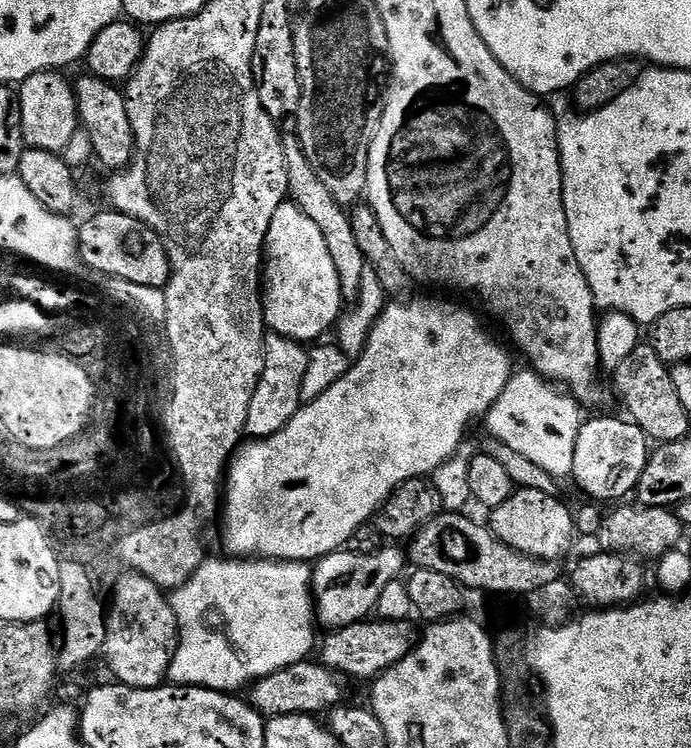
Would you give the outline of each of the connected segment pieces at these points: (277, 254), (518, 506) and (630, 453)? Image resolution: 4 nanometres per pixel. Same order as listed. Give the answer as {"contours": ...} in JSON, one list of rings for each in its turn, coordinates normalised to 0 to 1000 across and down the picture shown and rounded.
{"contours":[[[[412,270],[397,281],[391,307],[382,320],[379,400],[384,440],[415,455],[462,456],[482,443],[495,421],[489,361],[483,361],[472,318],[466,318],[466,307],[460,307],[450,291],[443,291],[430,273]]],[[[754,652],[742,656],[741,663],[732,666],[732,671],[726,671],[726,676],[711,680],[712,697],[709,697],[709,705],[713,714],[726,725],[732,725],[732,730],[738,730],[763,743],[771,743],[780,749],[815,750],[815,743],[828,733],[828,717],[832,718],[835,710],[829,680],[822,680],[808,664],[809,662],[805,660],[784,660],[784,655]]],[[[868,556],[864,561],[847,560],[839,570],[836,580],[836,591],[831,596],[831,628],[826,640],[834,642],[834,647],[851,663],[863,671],[871,668],[891,668],[886,671],[897,671],[902,663],[913,664],[920,656],[920,648],[929,639],[929,628],[935,628],[938,622],[938,611],[941,608],[941,590],[938,582],[933,580],[918,566],[907,560],[890,561],[886,556]]]]}

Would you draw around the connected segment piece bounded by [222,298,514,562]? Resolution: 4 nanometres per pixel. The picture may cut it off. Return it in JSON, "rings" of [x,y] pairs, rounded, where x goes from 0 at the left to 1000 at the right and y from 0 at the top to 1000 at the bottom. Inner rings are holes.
{"rings":[[[579,398],[572,404],[563,405],[560,410],[548,418],[550,429],[543,429],[535,441],[535,452],[527,464],[527,472],[505,491],[504,497],[495,504],[489,505],[489,511],[483,511],[483,516],[478,516],[478,521],[472,521],[472,527],[466,527],[457,535],[441,539],[425,553],[425,559],[420,559],[420,564],[414,564],[414,570],[408,575],[402,575],[402,580],[395,583],[385,583],[381,586],[366,587],[365,594],[355,592],[337,608],[329,627],[327,627],[327,667],[321,674],[321,695],[324,690],[324,727],[331,733],[334,742],[342,746],[381,746],[384,749],[431,749],[436,751],[456,751],[466,743],[476,743],[480,738],[491,738],[508,722],[512,709],[518,709],[530,699],[534,699],[543,691],[544,684],[559,671],[559,666],[564,666],[564,660],[576,651],[582,650],[582,644],[599,640],[601,636],[618,638],[621,634],[638,626],[653,610],[660,608],[667,603],[671,588],[671,582],[677,578],[677,571],[687,564],[689,560],[705,557],[706,551],[715,543],[715,537],[721,537],[721,527],[726,527],[726,521],[732,521],[732,511],[741,504],[744,488],[741,481],[735,477],[737,467],[722,460],[709,445],[700,444],[700,433],[682,417],[677,412],[664,412],[660,406],[653,406],[648,401],[585,401],[590,398]]]}

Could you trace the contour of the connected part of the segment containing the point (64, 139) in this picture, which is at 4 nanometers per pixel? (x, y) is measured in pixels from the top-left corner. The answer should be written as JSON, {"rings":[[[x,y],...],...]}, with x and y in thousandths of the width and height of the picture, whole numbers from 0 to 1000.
{"rings":[[[87,94],[72,96],[56,96],[43,104],[38,104],[27,114],[26,132],[29,135],[29,151],[32,152],[32,179],[39,197],[67,201],[68,203],[97,205],[97,198],[103,195],[104,186],[110,176],[117,175],[116,154],[110,146],[110,119],[106,108],[93,103],[94,98]]]}

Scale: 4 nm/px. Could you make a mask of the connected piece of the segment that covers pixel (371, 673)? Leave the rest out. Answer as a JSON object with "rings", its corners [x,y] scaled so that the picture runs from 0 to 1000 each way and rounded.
{"rings":[[[528,826],[518,834],[502,834],[499,840],[486,840],[460,861],[460,882],[469,892],[492,900],[499,906],[511,904],[515,909],[543,910],[550,900],[569,893],[602,861],[605,840],[595,828],[562,830],[548,826]]]}

